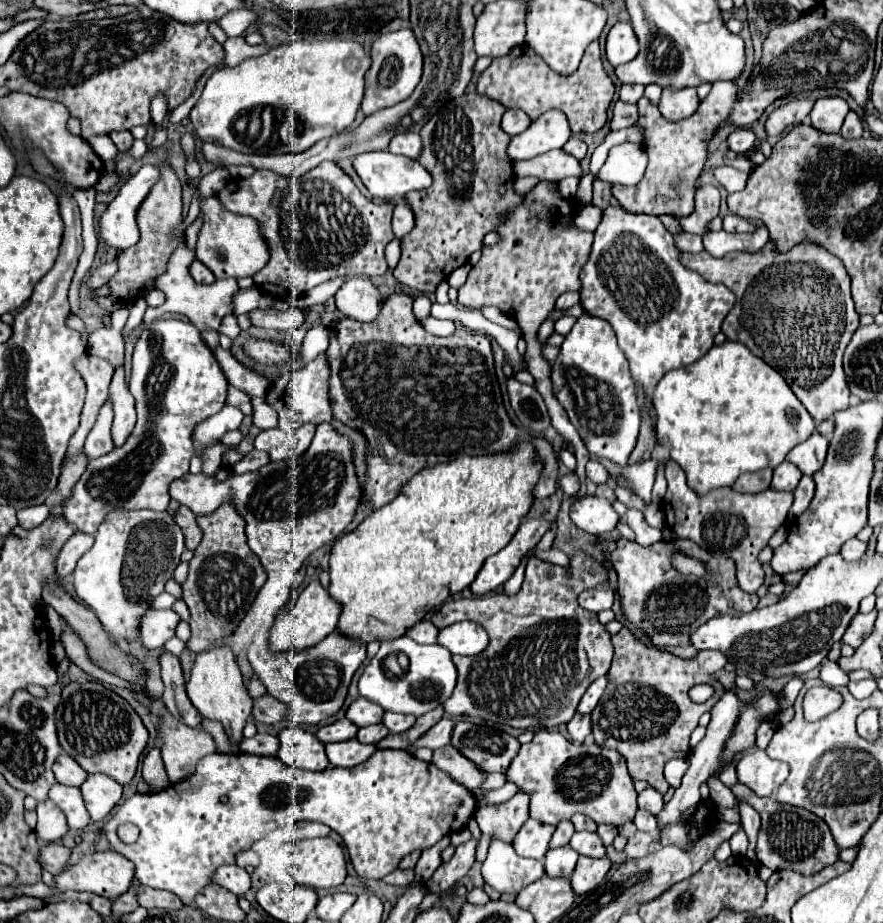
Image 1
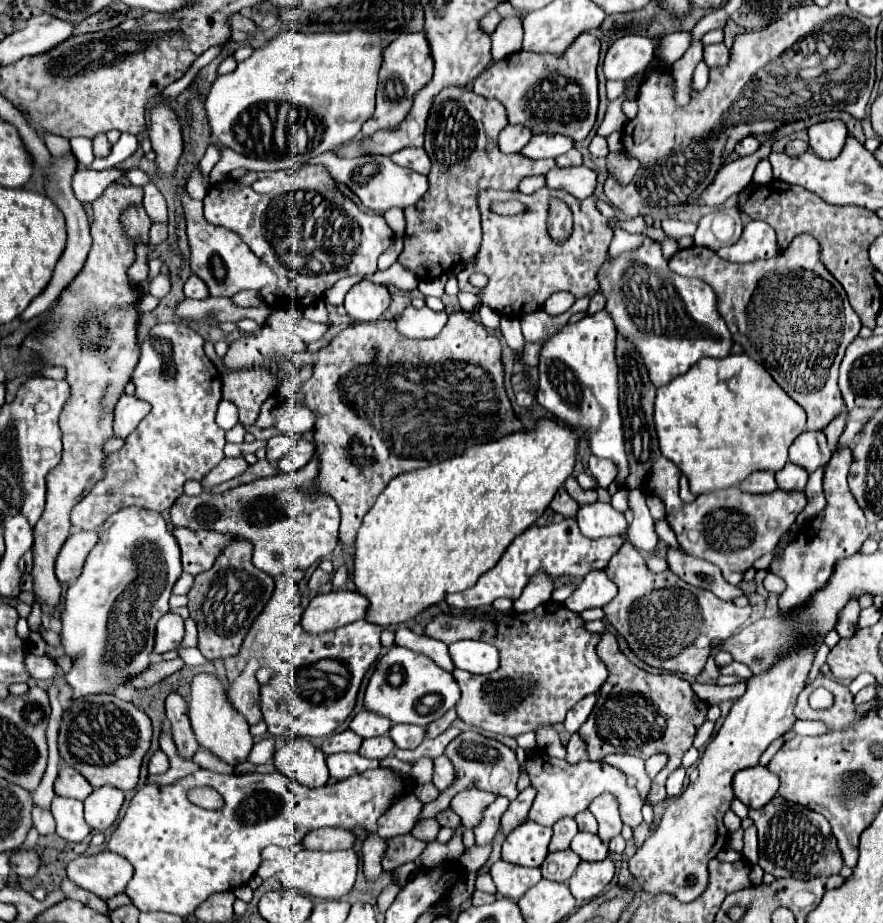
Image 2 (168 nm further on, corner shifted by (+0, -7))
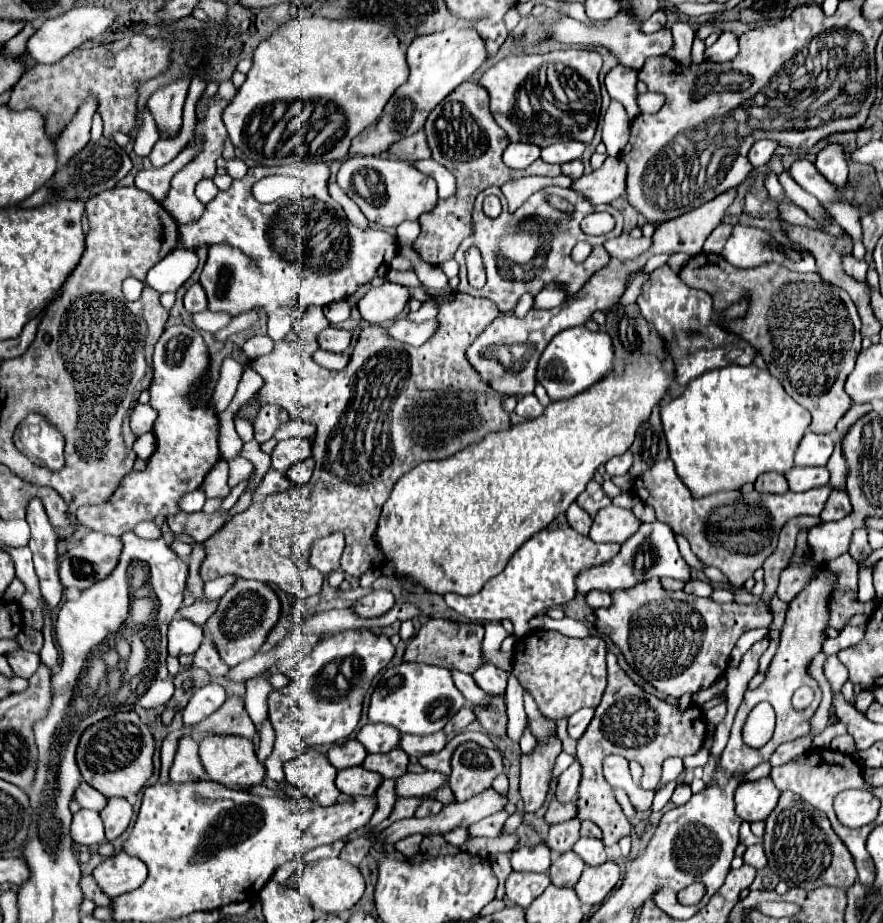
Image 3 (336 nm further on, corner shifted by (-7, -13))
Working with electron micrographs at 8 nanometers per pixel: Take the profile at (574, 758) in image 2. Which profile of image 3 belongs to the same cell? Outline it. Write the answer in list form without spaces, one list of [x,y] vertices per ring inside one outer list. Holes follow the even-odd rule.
[[[574,761],[574,763],[558,777],[558,791],[556,791],[556,797],[558,797],[560,801],[570,801],[570,799],[578,793],[580,779],[582,779],[580,763]]]

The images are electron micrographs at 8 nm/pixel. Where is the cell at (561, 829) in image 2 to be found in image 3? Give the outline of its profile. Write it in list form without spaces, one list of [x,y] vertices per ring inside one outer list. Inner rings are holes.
[[[570,819],[566,823],[556,823],[550,827],[546,845],[554,851],[554,855],[562,855],[566,851],[572,851],[578,839],[580,839],[580,819]]]

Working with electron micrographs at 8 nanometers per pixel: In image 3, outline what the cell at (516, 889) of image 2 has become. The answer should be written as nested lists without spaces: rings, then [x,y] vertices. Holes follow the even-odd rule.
[[[512,871],[506,879],[506,897],[520,905],[528,907],[546,887],[550,885],[550,877],[546,873],[516,873]]]

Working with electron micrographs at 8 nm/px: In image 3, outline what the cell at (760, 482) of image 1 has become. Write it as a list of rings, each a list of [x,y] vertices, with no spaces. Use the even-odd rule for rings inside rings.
[[[764,473],[756,479],[754,489],[760,493],[786,493],[788,483],[786,483],[786,477],[780,473]]]

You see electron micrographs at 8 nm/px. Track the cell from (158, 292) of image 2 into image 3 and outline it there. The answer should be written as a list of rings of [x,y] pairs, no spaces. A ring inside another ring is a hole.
[[[174,249],[148,271],[146,283],[158,293],[176,293],[190,279],[196,265],[198,257],[194,251]]]

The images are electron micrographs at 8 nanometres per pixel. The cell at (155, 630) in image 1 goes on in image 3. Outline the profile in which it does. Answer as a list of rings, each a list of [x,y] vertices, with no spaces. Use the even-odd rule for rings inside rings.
[[[176,617],[168,627],[168,655],[178,657],[182,653],[196,653],[202,639],[202,627],[188,619]]]

